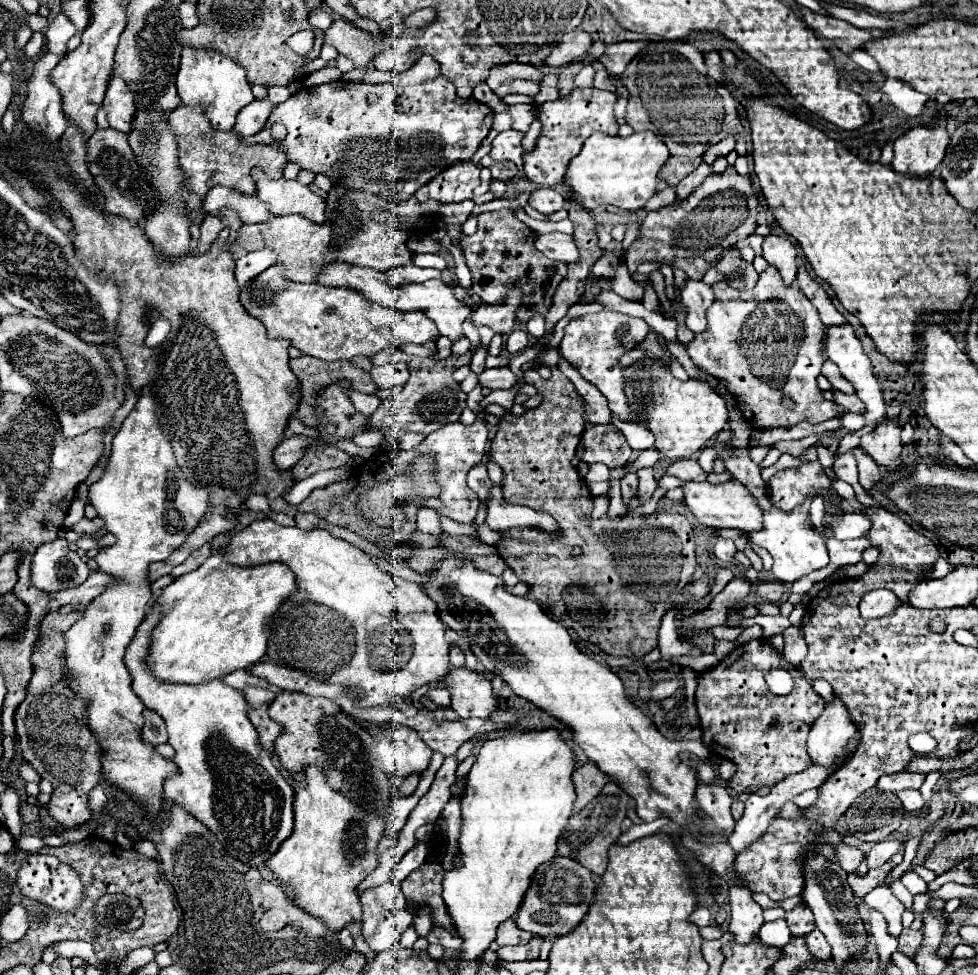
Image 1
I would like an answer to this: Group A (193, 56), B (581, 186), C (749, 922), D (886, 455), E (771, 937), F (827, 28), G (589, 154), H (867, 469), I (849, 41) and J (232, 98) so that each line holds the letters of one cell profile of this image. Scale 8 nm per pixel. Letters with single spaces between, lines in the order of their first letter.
A J
B G
C
D
E
F I
H

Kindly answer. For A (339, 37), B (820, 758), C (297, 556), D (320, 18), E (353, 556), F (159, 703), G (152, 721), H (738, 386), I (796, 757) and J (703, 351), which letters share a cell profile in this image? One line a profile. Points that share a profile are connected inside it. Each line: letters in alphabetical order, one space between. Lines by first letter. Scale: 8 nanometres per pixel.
A
B
C E
D
F
G
H J
I

